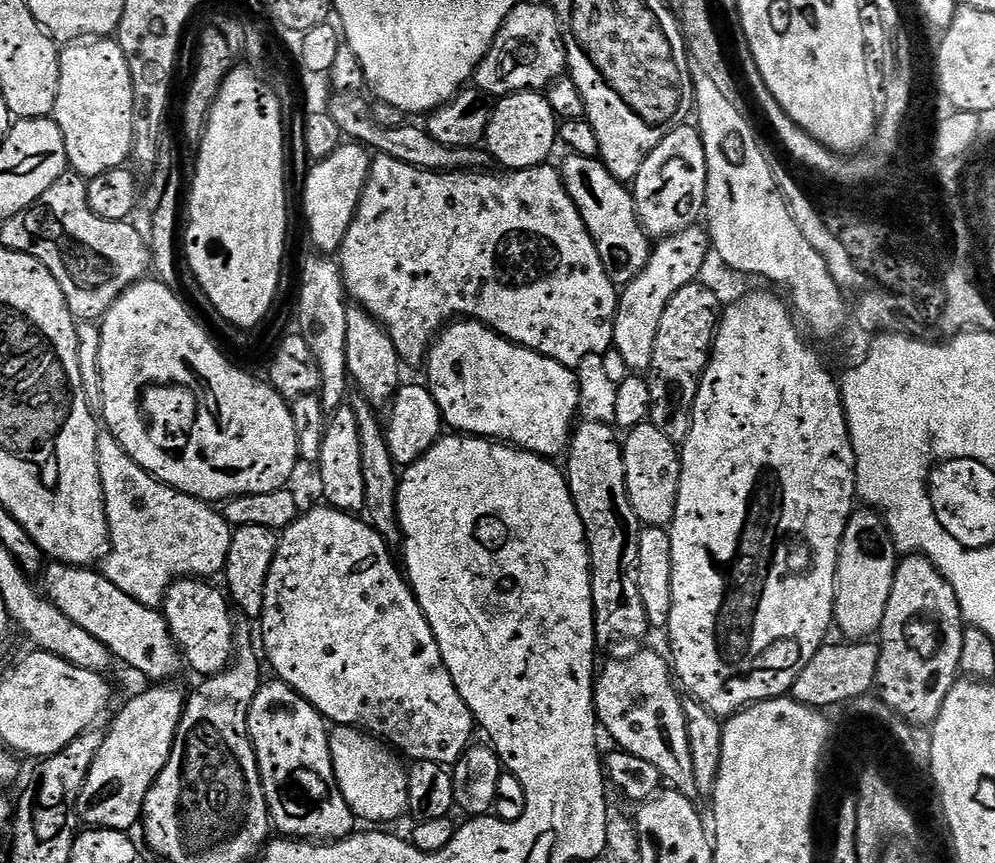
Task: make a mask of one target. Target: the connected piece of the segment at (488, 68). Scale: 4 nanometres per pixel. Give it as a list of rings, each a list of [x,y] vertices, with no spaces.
[[[517,2],[506,22],[502,22],[502,30],[498,30],[490,50],[476,67],[474,84],[494,98],[509,96],[515,92],[540,92],[548,90],[544,88],[550,87],[552,80],[559,81],[565,75],[567,66],[564,35],[555,7],[551,3]]]

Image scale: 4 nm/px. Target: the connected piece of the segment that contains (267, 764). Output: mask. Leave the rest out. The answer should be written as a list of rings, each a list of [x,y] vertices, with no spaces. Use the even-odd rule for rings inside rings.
[[[263,681],[259,697],[251,700],[249,740],[255,750],[271,825],[283,837],[331,842],[344,840],[355,831],[355,811],[348,806],[335,778],[329,731],[321,713],[289,683]]]

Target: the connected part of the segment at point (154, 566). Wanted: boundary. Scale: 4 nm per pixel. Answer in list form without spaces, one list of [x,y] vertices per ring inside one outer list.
[[[106,430],[97,435],[96,457],[102,478],[112,547],[102,561],[102,571],[105,578],[114,582],[118,590],[122,590],[122,594],[130,594],[130,598],[142,602],[142,606],[159,609],[168,587],[175,580],[180,580],[183,576],[216,576],[225,571],[234,528],[212,509],[215,507],[211,503],[187,496],[185,492],[163,484],[155,476],[142,470],[142,466],[138,466],[138,462],[134,462],[134,458],[130,458],[130,454],[126,454],[126,450],[122,450],[122,446]]]

